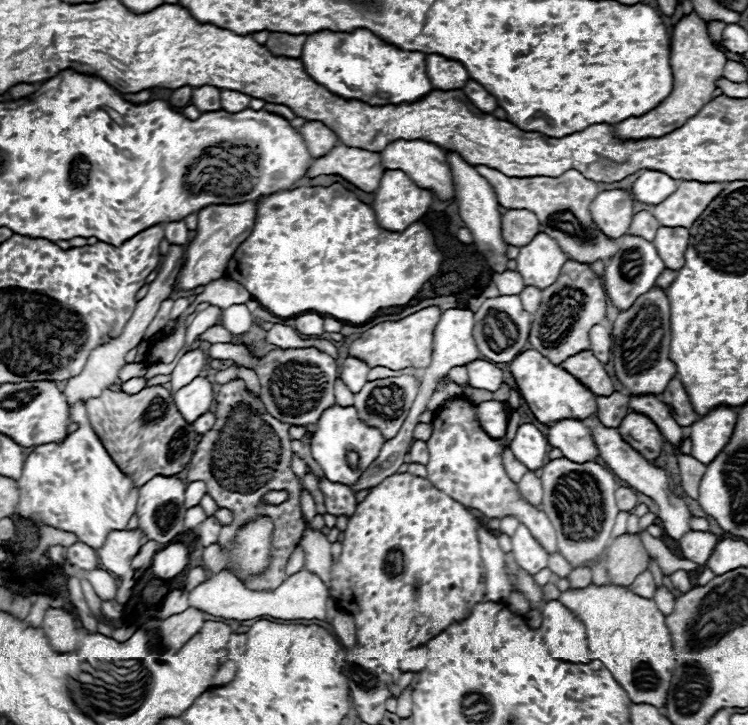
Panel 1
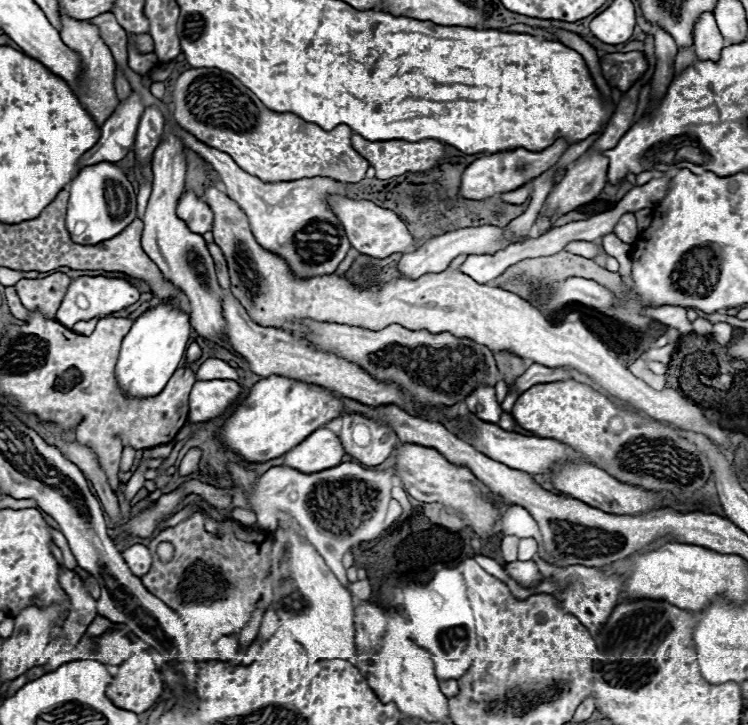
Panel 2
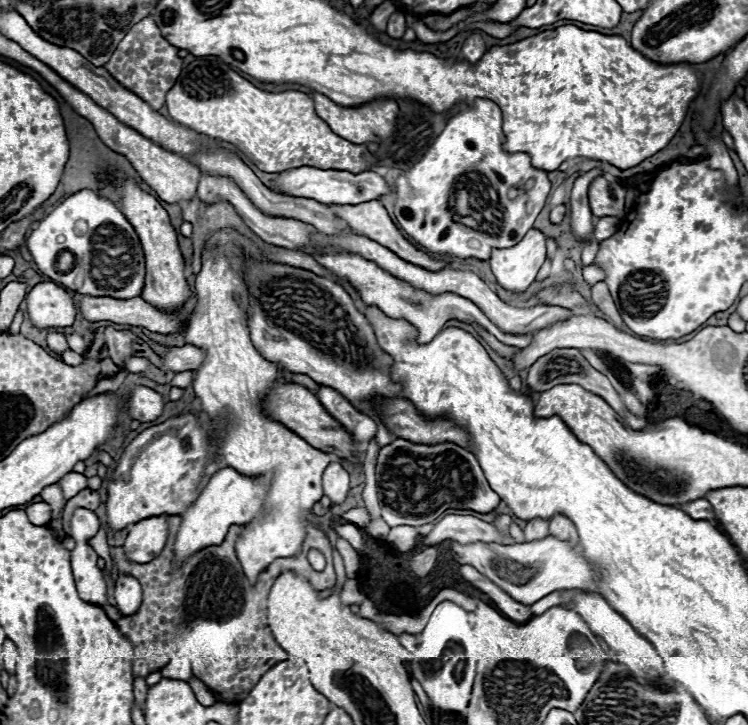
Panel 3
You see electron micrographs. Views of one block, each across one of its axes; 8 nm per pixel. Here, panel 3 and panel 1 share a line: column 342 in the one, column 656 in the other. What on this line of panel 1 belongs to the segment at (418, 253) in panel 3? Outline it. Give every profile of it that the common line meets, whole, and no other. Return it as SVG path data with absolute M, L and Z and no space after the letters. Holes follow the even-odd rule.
M684 180L674 194L670 194L664 202L650 206L650 214L658 218L660 226L670 228L690 228L696 218L706 210L706 206L722 192L724 184L702 184Z

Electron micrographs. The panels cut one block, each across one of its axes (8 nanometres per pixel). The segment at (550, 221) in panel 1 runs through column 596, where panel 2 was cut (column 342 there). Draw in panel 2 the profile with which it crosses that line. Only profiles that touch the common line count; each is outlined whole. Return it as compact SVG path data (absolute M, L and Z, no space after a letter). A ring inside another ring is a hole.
M174 128L174 134L184 142L186 148L198 152L206 162L210 162L216 168L216 172L222 178L222 184L226 186L228 198L232 198L240 206L240 210L244 210L256 242L264 250L270 250L276 256L284 258L284 262L288 264L288 268L296 278L324 276L332 274L338 268L338 264L350 250L350 242L338 218L330 212L326 198L330 194L346 194L342 182L330 178L262 182L260 178L248 174L246 170L240 170L240 166L236 166L236 162L228 154L200 142L186 130Z

